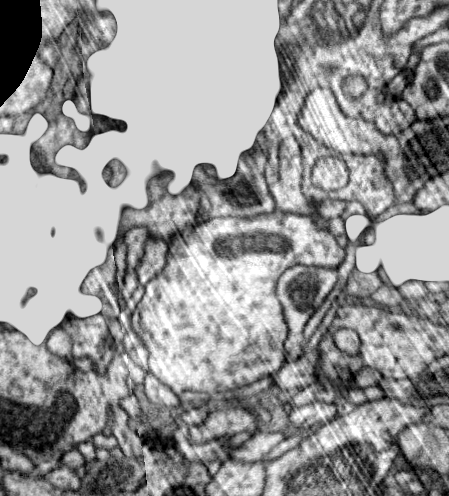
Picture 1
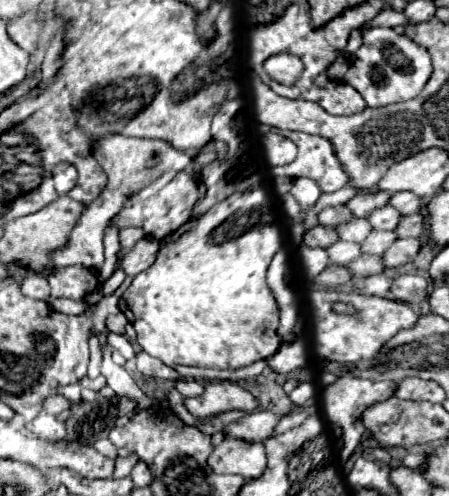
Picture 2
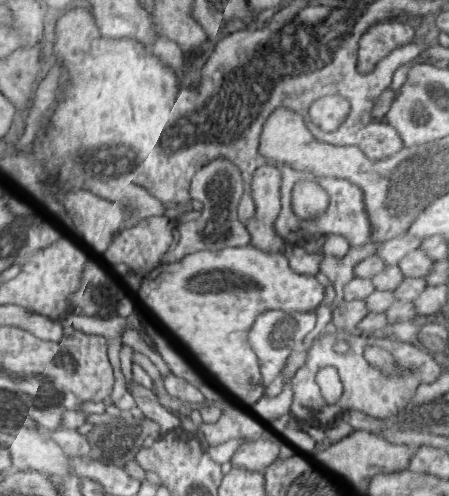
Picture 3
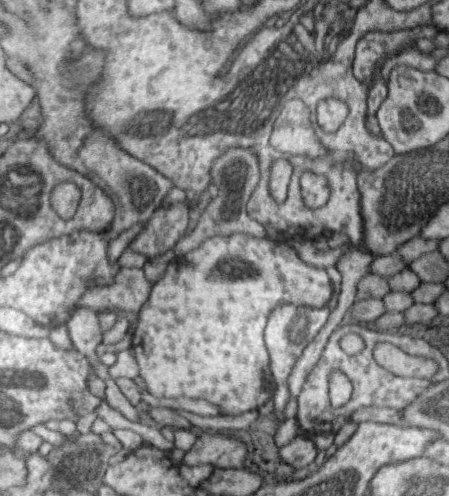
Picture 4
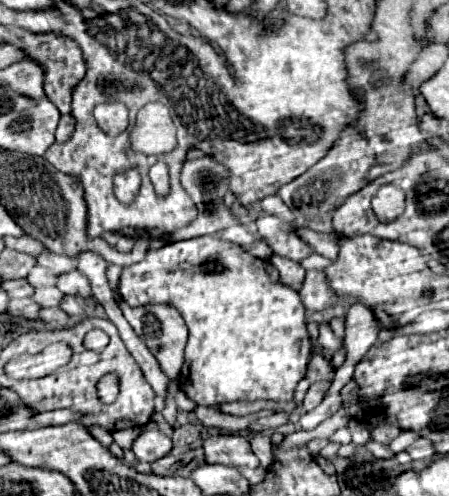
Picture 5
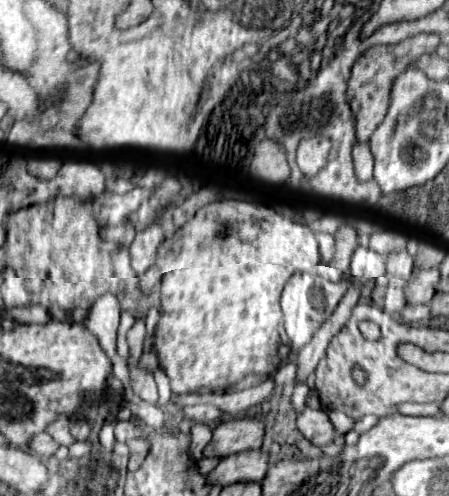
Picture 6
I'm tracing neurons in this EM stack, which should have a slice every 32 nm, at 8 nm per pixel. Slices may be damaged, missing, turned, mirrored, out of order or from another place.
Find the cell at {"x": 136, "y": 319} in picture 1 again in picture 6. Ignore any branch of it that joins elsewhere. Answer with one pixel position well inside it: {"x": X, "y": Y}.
{"x": 220, "y": 319}

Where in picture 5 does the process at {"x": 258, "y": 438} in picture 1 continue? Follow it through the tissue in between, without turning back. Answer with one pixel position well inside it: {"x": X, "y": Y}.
{"x": 222, "y": 480}

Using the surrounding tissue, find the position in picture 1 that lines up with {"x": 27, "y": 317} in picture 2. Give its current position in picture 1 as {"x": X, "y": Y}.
{"x": 51, "y": 371}

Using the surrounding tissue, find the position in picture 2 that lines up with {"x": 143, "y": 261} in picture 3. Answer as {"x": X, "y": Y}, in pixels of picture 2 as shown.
{"x": 163, "y": 223}

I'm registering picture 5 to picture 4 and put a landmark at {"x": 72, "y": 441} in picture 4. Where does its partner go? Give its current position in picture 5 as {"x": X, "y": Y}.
{"x": 371, "y": 450}

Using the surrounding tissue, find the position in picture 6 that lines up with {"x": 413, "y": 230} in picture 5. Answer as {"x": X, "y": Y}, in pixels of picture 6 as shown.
{"x": 15, "y": 192}

